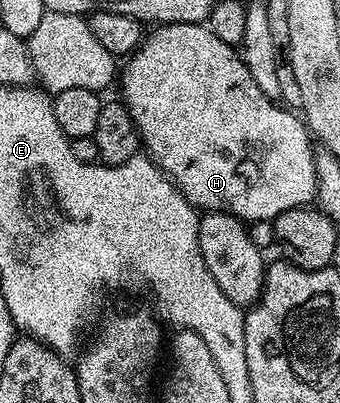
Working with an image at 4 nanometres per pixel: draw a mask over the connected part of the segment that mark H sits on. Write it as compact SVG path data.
M163 23L152 28L153 31L144 36L140 47L124 60L125 72L119 75L121 95L125 108L131 113L137 134L141 137L148 158L152 159L162 171L166 172L175 186L181 190L183 197L202 212L227 211L242 221L250 224L261 220L273 220L279 213L289 211L293 207L308 207L317 198L317 173L314 159L315 144L304 118L284 111L280 102L269 99L259 85L247 73L247 65L241 60L240 50L232 43L219 41L215 33L205 23Z

